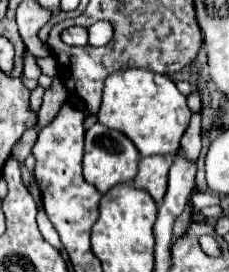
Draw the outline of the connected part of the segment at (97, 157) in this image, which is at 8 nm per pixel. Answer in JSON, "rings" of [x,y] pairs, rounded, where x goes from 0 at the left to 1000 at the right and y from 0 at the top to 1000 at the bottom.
{"rings":[[[415,452],[371,489],[371,563],[362,563],[362,651],[380,673],[415,680],[432,710],[467,710],[485,688],[520,673],[563,673],[598,643],[607,555],[598,540],[520,482],[467,474],[441,452]]]}

